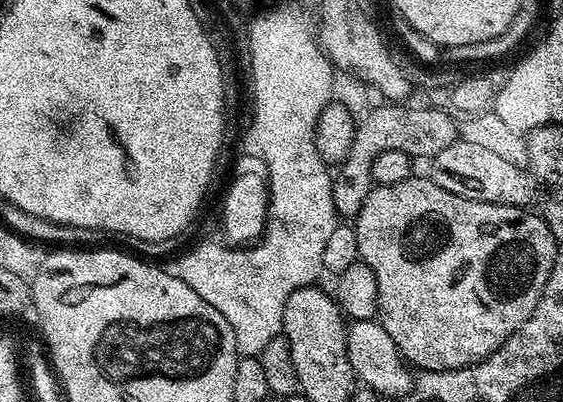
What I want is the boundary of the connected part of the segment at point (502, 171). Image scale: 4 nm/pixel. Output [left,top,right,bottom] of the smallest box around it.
[430,140,534,207]

